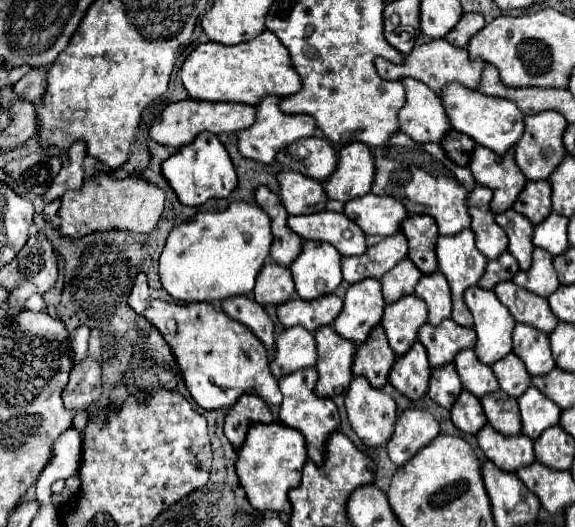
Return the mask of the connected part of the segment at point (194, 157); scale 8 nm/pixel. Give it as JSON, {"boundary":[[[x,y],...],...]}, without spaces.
{"boundary":[[[200,133],[200,137],[196,137],[190,145],[184,145],[178,153],[168,157],[162,163],[162,173],[166,175],[170,187],[176,191],[178,199],[190,207],[202,205],[212,197],[226,199],[238,187],[232,159],[214,133]]]}

